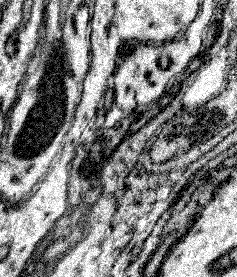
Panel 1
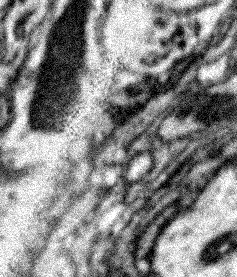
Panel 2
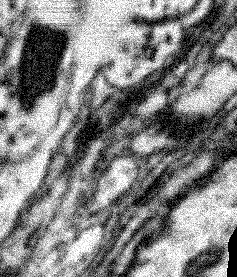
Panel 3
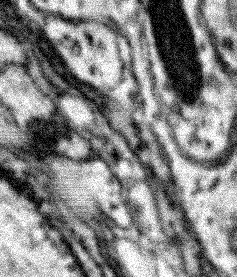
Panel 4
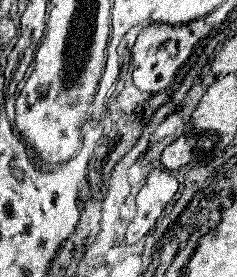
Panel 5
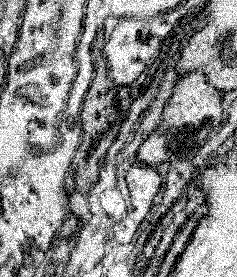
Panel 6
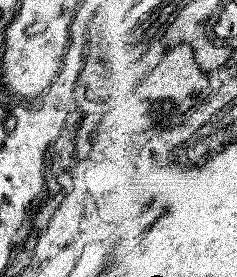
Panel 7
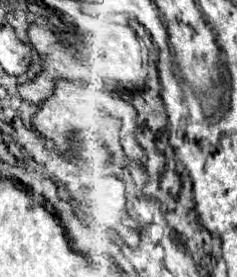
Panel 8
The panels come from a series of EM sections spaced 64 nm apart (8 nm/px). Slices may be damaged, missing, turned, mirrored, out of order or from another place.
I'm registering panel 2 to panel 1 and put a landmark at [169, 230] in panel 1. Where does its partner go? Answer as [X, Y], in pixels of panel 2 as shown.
[168, 204]

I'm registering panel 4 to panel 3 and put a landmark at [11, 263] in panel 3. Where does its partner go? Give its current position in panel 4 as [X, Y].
[198, 273]

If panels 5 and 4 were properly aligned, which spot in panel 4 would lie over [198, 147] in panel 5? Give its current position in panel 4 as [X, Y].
[60, 141]

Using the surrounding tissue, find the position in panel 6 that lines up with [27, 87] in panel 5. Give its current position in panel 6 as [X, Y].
[10, 88]

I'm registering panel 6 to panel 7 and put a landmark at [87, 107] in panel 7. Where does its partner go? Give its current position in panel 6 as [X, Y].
[93, 134]

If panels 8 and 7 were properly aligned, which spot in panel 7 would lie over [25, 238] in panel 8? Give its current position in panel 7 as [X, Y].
[208, 209]

